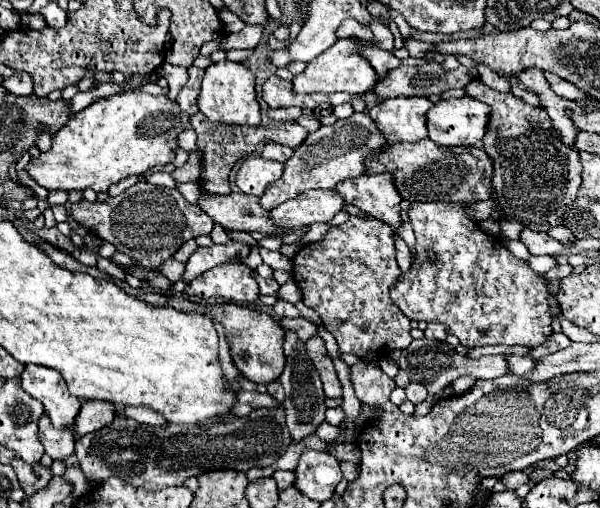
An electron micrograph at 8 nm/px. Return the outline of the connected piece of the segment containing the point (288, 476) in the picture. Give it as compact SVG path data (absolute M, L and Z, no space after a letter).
M277 470L273 474L273 478L277 483L279 492L282 492L293 485L295 474L293 471Z

